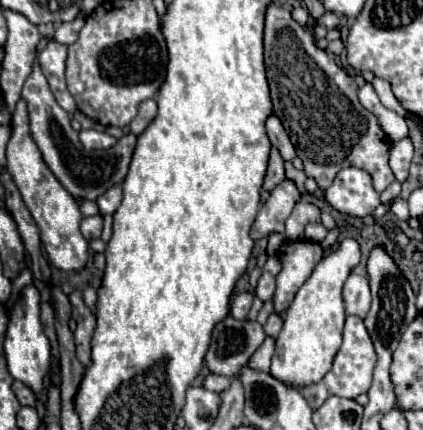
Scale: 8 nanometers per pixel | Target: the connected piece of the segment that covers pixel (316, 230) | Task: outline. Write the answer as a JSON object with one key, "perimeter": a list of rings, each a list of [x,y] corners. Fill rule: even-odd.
{"perimeter":[[[309,223],[305,227],[305,237],[311,241],[323,241],[327,235],[327,229],[323,227],[323,223]]]}

